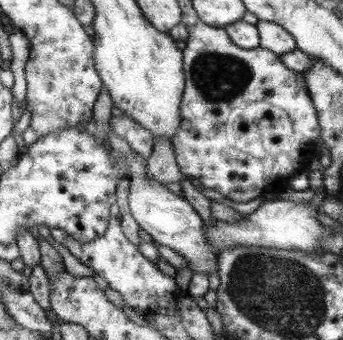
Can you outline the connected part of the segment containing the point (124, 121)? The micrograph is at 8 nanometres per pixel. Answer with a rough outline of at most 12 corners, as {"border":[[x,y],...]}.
{"border":[[127,115],[108,125],[141,158],[154,148],[153,135]]}

